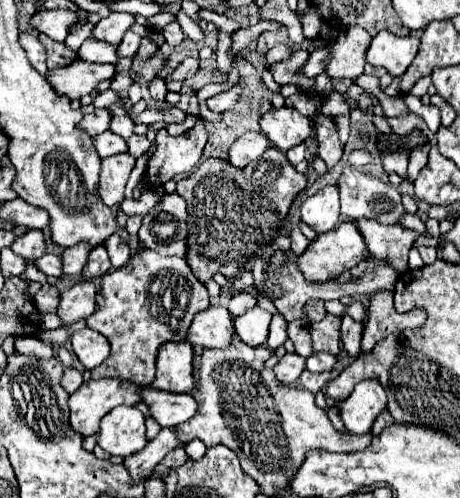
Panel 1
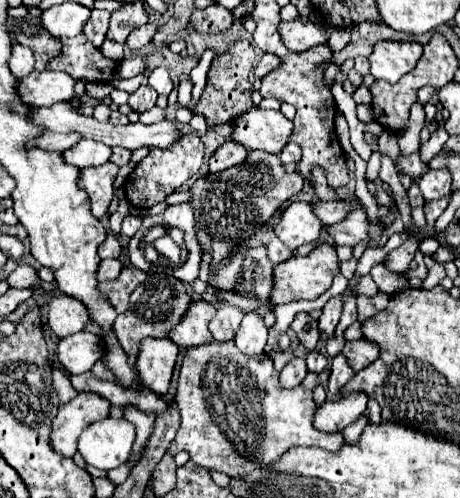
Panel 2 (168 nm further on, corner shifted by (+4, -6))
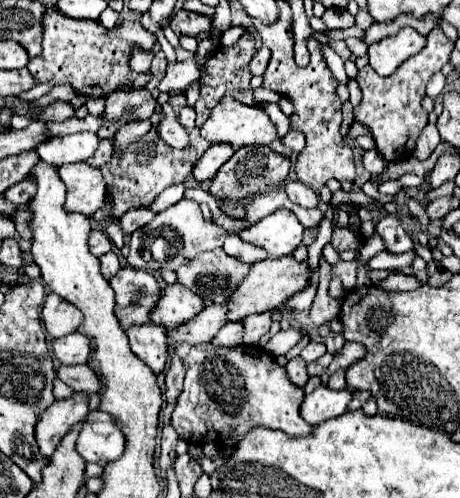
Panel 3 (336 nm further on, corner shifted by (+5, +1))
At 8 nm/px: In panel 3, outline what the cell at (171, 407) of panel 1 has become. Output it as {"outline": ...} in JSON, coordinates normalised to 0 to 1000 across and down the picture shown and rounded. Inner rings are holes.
{"outline":[[[135,733],[122,745],[122,757],[135,761],[143,773],[152,773],[161,785],[178,789],[213,789],[222,781],[217,757],[191,737],[191,733]]]}

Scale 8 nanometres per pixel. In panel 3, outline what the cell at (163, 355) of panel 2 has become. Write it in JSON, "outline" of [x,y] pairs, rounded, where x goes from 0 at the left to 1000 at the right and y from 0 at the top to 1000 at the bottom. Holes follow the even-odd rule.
{"outline":[[[296,653],[274,665],[287,709],[309,721],[335,753],[348,753],[365,721],[365,673],[348,653]]]}

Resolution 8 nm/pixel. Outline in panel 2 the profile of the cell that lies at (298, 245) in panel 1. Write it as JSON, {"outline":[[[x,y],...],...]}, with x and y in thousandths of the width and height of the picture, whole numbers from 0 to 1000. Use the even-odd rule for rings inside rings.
{"outline":[[[589,478],[576,490],[576,498],[580,498],[580,514],[585,514],[585,522],[593,522],[593,530],[611,530],[637,514],[637,506],[607,478]]]}

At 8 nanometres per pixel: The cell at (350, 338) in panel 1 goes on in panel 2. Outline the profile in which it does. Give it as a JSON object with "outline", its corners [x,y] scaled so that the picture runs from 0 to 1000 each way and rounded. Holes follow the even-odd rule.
{"outline":[[[733,711],[724,723],[720,723],[720,755],[715,755],[715,767],[711,767],[711,783],[720,791],[737,791],[737,783],[767,759],[767,743],[759,739],[754,723],[746,711]]]}

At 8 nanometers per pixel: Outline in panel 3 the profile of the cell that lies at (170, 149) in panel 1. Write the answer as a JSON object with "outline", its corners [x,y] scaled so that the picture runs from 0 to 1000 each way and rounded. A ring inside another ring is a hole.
{"outline":[[[330,255],[330,263],[322,271],[283,287],[270,315],[257,315],[248,307],[243,323],[222,335],[230,367],[243,376],[239,396],[252,408],[252,416],[243,420],[243,432],[261,436],[265,428],[274,428],[287,416],[322,416],[361,376],[396,367],[417,347],[426,319],[430,319],[430,311],[426,311],[422,295],[374,299],[370,291],[357,291],[357,283],[348,283],[348,275],[339,271],[339,259]]]}

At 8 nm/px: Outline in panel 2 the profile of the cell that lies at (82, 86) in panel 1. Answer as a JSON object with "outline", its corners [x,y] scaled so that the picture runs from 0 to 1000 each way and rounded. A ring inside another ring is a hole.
{"outline":[[[72,141],[63,153],[37,165],[37,189],[72,189],[72,209],[111,213],[159,193],[163,161],[141,145],[111,145]]]}

